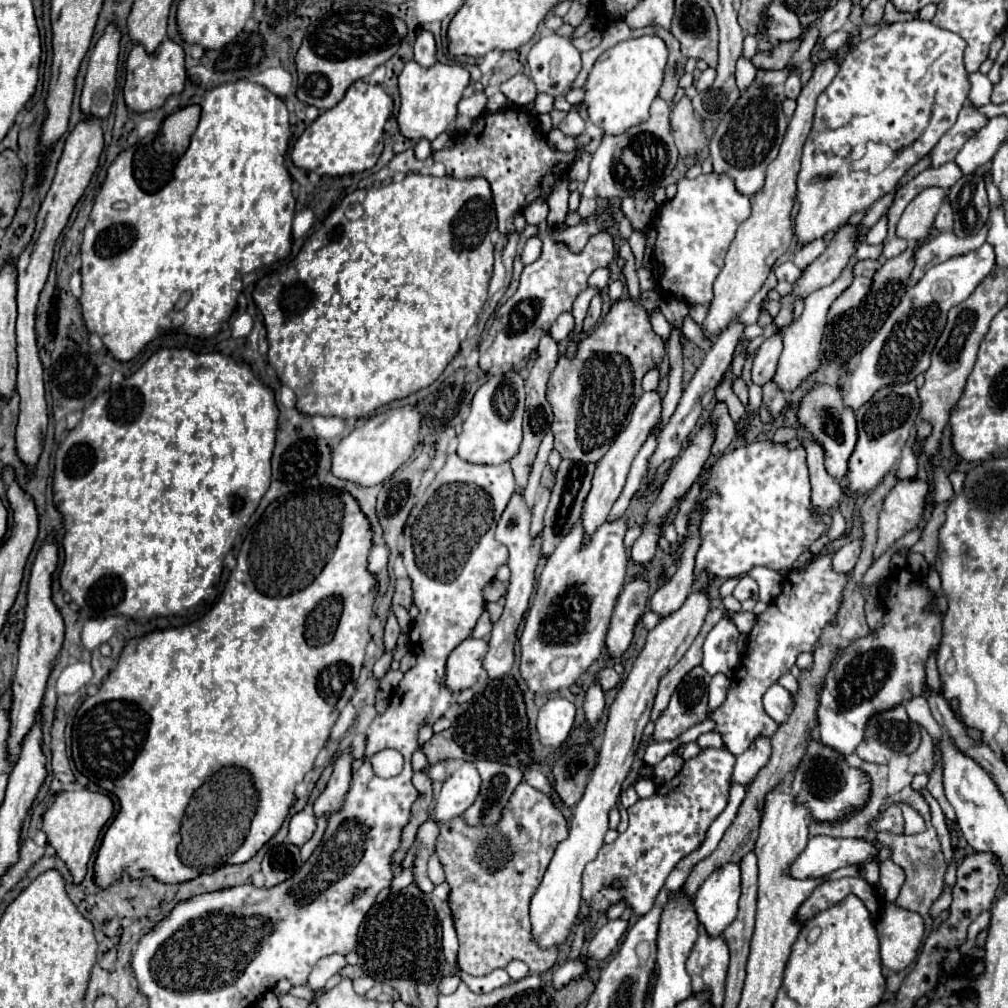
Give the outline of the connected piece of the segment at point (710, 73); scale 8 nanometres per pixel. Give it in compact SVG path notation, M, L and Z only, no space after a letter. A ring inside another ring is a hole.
M707 67L707 69L701 73L701 77L695 81L695 87L697 87L697 91L703 91L703 89L711 87L713 81L715 81L715 69Z

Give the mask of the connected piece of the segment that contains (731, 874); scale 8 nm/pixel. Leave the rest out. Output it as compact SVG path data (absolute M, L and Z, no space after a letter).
M725 863L695 893L695 911L699 923L705 925L711 937L717 937L737 917L737 903L741 897L741 869L739 863Z

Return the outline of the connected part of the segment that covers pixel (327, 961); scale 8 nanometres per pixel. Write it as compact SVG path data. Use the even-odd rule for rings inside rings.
M331 955L331 957L319 959L313 966L307 985L313 987L313 989L323 987L323 985L325 985L335 973L339 973L345 965L347 965L347 961L345 961L343 955Z

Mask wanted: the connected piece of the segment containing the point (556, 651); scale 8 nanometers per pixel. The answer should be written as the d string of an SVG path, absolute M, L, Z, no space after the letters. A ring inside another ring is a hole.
M627 517L605 521L587 539L579 519L547 557L535 599L521 633L521 675L529 689L551 693L573 685L601 655L609 617L627 577L627 549L623 537Z

